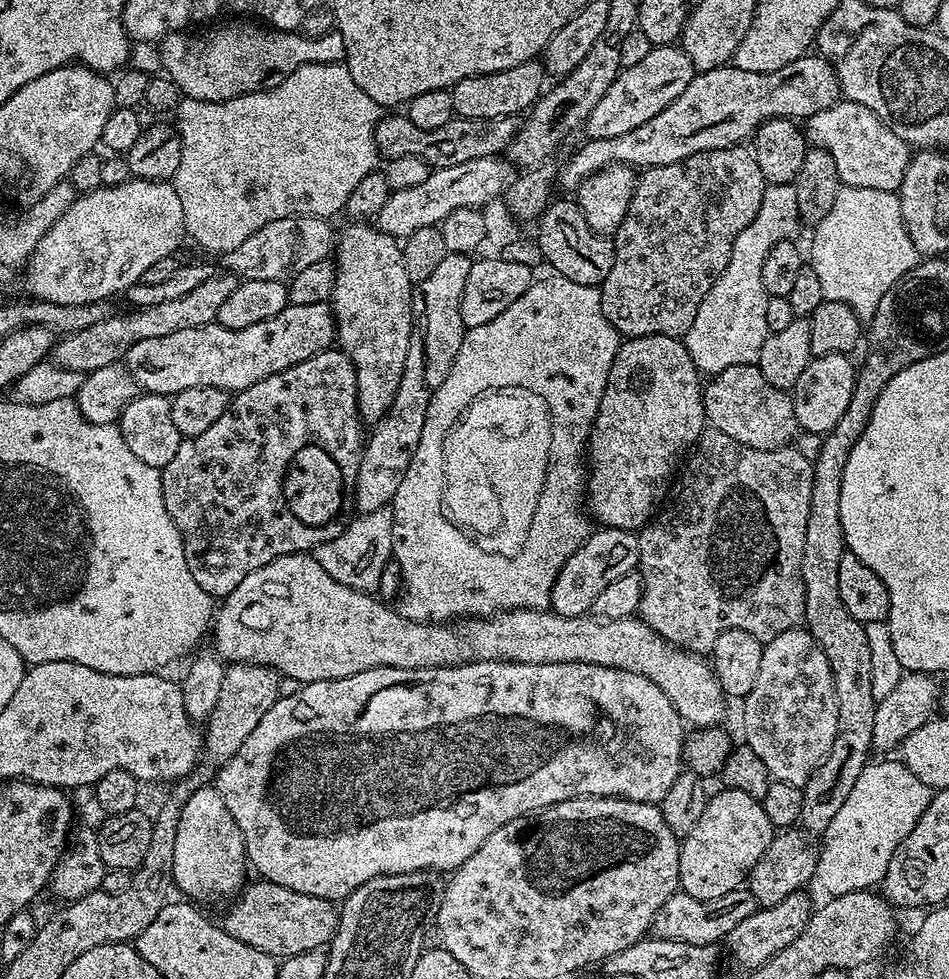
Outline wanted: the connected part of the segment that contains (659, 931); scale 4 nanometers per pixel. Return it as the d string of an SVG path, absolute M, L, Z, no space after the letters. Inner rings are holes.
M744 886L730 890L730 894L722 894L722 898L714 898L713 900L699 900L686 894L683 890L677 890L673 896L666 898L666 902L662 902L662 908L654 914L651 931L658 939L676 939L678 942L719 945L728 937L730 930L734 930L734 926L738 926L738 922L750 918L750 914L754 914L757 907L754 894L750 894L747 887Z

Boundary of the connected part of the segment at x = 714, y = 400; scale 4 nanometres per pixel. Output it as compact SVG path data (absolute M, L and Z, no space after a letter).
M743 364L742 366L730 366L726 370L715 373L707 381L704 393L704 418L711 427L722 430L722 434L730 434L742 446L750 446L754 450L774 450L775 448L787 448L798 435L796 419L794 418L794 406L791 395L785 389L778 386L770 386L766 378L760 373L756 364Z

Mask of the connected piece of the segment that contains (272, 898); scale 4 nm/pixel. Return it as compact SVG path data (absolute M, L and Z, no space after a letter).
M263 878L257 881L257 884L249 883L224 912L222 926L238 942L246 942L246 946L277 958L331 945L340 925L340 913L333 901L314 898L314 894L298 894L298 890L286 890L286 886L271 884Z

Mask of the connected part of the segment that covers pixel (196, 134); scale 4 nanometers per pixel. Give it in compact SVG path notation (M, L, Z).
M337 62L334 64L303 64L298 66L298 70L294 70L294 74L290 74L290 78L286 78L278 86L273 88L265 88L259 92L247 92L244 96L238 98L230 98L229 100L223 100L222 102L202 102L201 100L189 100L187 98L181 99L180 103L176 105L174 109L174 127L180 138L180 145L182 146L182 158L178 162L178 170L174 177L174 187L178 194L178 202L182 202L182 218L184 219L184 230L189 237L193 236L202 247L208 252L214 252L214 254L226 253L234 250L235 247L242 245L242 242L249 236L254 234L256 230L261 230L262 226L265 226L268 222L274 221L278 218L286 218L287 216L296 215L312 215L321 216L323 218L332 218L335 212L343 213L347 206L347 199L354 188L358 186L358 182L364 178L367 174L372 172L376 167L376 160L378 161L378 153L376 151L376 143L374 142L374 130L376 124L379 122L382 115L381 105L374 102L374 98L370 98L370 94L366 94L366 90L362 90L362 86L358 86L358 82L354 82L354 78L350 74L347 63Z

